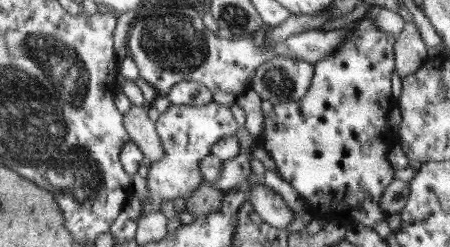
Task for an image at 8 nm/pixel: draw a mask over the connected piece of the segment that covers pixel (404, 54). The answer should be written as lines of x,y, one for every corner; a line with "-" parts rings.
405,23
395,43
396,73
400,78
414,73
428,58
427,43
412,23

